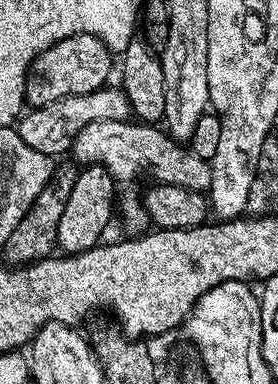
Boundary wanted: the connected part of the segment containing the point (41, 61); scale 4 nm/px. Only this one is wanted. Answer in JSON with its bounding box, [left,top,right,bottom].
[23,36,112,108]

